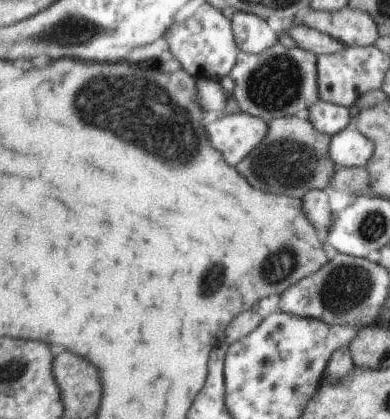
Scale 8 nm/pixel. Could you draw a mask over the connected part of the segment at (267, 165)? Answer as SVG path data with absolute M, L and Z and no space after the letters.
M303 115L278 118L270 123L266 139L238 167L248 175L248 181L254 187L301 197L306 191L321 190L331 185L333 175L340 169L329 154L332 138L333 135L318 131Z

